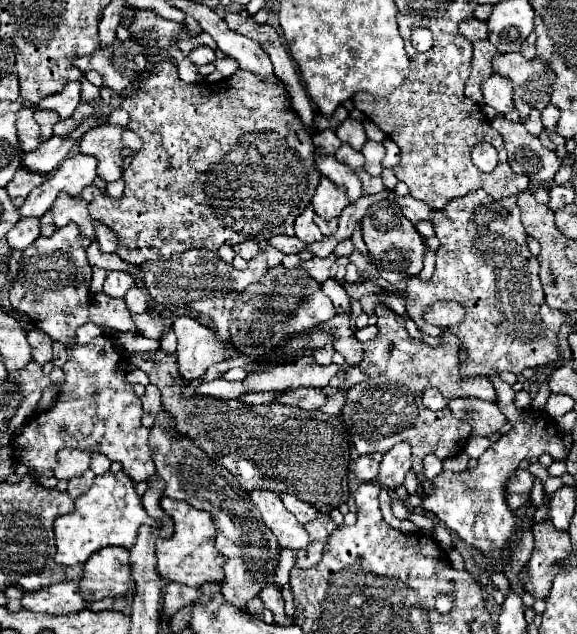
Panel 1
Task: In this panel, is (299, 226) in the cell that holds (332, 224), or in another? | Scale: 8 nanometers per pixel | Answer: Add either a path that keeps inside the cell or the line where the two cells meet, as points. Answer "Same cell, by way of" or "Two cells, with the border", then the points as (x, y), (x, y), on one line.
Two cells, with the border (315, 214), (314, 223), (316, 223), (316, 225), (320, 228), (320, 231), (322, 232), (323, 236)

